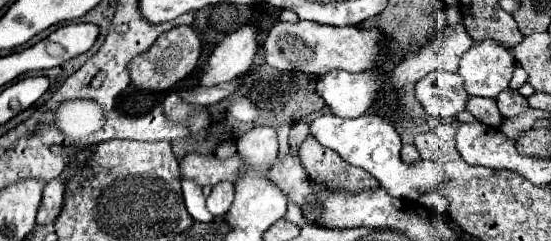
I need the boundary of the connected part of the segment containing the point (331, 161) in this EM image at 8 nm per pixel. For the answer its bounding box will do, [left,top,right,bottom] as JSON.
[299,135,377,191]

